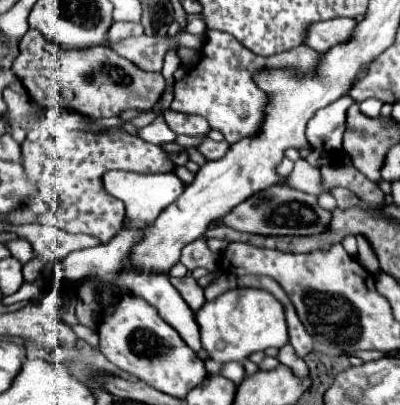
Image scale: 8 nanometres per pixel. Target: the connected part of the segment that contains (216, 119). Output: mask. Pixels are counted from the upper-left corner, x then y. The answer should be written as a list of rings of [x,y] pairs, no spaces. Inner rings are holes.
[[[207,31],[199,63],[183,79],[175,81],[175,99],[171,109],[205,117],[211,129],[223,133],[227,143],[237,143],[243,135],[253,135],[263,121],[263,91],[257,91],[251,83],[251,75],[259,71],[259,67],[311,67],[315,59],[319,59],[319,53],[303,45],[279,55],[259,57],[253,51],[247,51],[247,47],[243,47],[233,35]]]

